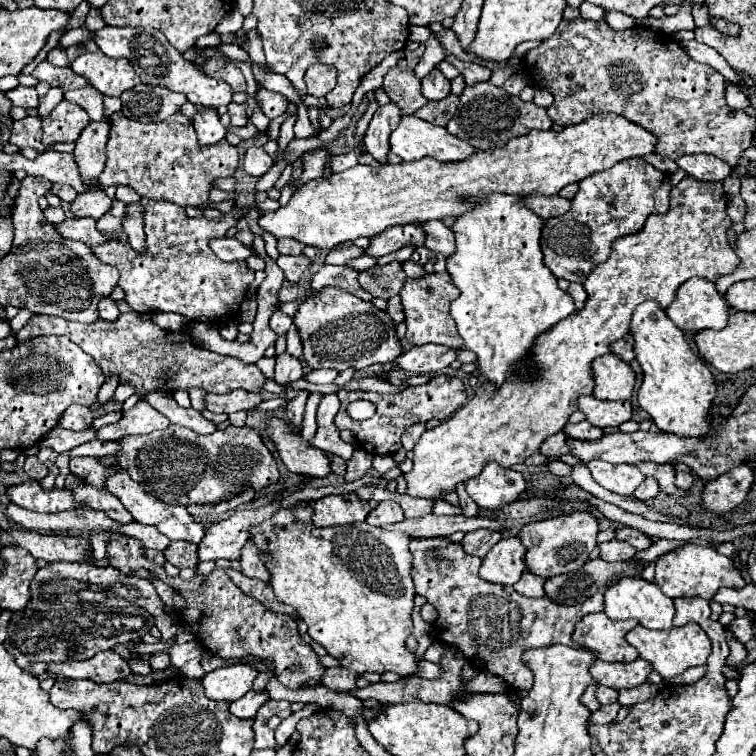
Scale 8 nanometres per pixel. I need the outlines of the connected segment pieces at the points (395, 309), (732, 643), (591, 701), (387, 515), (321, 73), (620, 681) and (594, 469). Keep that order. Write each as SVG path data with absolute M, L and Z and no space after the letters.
M395 296L395 298L389 298L387 302L389 302L389 304L387 304L387 310L385 310L385 312L393 318L395 324L401 324L403 318L405 318L405 316L403 316L403 308L401 308L401 298Z
M725 626L725 634L727 634L727 644L731 648L731 652L727 656L727 666L729 668L737 668L747 658L747 650L745 650L743 644L739 644L739 640L733 640L733 634L729 632L727 626Z
M589 686L589 688L585 690L585 694L583 694L581 702L583 702L591 712L595 712L597 708L601 708L601 702L595 698L595 688L593 688L593 686Z
M381 502L367 516L367 524L371 524L371 526L395 524L401 520L403 520L403 512L401 512L401 506L395 502Z
M313 64L307 70L307 94L315 96L315 98L325 98L327 92L331 92L331 88L335 86L337 72L333 66L325 66L325 64Z
M637 658L633 662L615 662L615 664L599 660L591 666L589 672L599 684L615 690L623 690L623 688L637 688L645 684L653 668L643 658Z
M591 460L587 468L599 486L619 496L631 496L635 488L645 480L645 476L641 476L639 468L633 464L605 464L601 460Z

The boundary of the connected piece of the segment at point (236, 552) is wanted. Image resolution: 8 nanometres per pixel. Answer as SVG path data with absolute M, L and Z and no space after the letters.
M267 504L265 508L239 508L227 520L215 522L205 530L203 540L199 542L199 560L239 560L241 546L249 540L249 528L269 520L281 504Z

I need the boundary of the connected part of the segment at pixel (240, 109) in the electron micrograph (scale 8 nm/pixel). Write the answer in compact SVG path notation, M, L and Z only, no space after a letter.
M231 102L231 104L227 106L227 110L229 110L229 116L231 116L231 126L245 126L245 124L249 122L243 104L235 104L235 102Z

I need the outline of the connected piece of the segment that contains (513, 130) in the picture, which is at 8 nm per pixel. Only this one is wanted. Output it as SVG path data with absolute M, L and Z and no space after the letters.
M479 82L475 86L465 86L457 116L447 124L447 130L461 140L473 144L475 150L487 150L505 146L511 138L523 136L531 128L551 130L551 126L553 122L547 116L545 108L539 108L533 102L523 102L517 96L509 96L503 88L497 88L491 82Z

